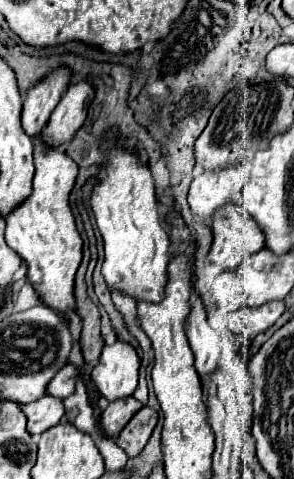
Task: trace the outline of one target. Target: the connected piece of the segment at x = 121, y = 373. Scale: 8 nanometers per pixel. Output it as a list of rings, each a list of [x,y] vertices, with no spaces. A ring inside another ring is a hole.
[[[116,340],[114,344],[102,348],[100,362],[92,370],[92,380],[98,392],[112,402],[134,394],[138,386],[138,368],[140,358],[134,346]]]

